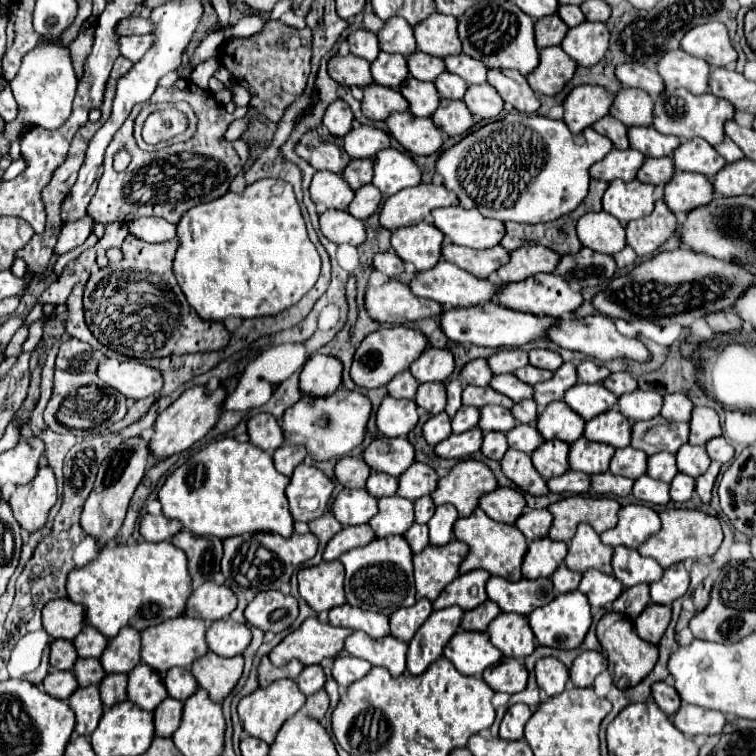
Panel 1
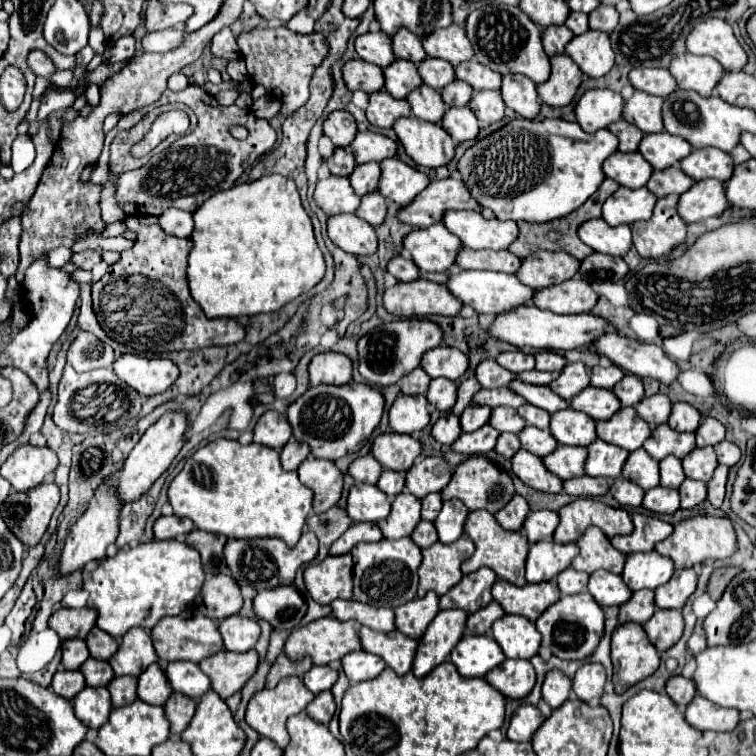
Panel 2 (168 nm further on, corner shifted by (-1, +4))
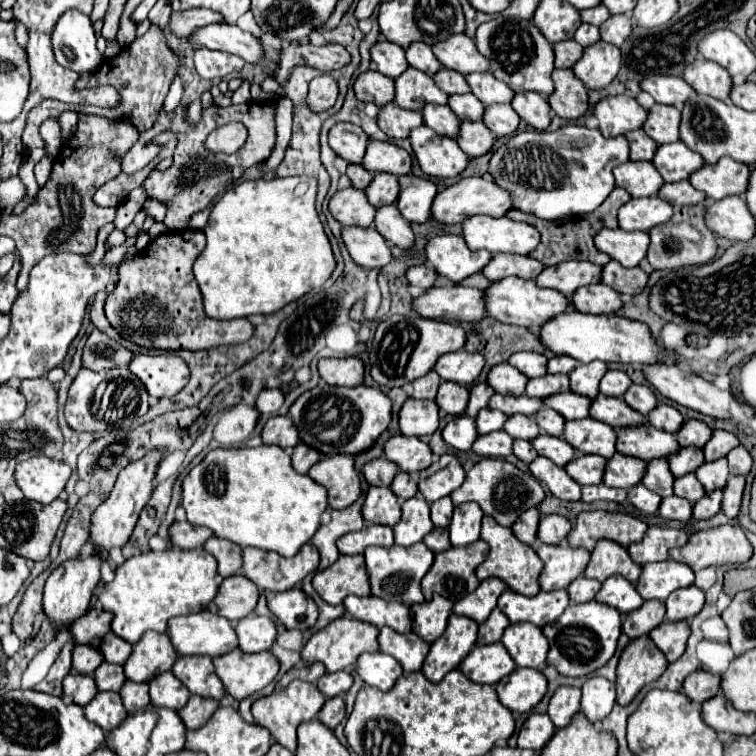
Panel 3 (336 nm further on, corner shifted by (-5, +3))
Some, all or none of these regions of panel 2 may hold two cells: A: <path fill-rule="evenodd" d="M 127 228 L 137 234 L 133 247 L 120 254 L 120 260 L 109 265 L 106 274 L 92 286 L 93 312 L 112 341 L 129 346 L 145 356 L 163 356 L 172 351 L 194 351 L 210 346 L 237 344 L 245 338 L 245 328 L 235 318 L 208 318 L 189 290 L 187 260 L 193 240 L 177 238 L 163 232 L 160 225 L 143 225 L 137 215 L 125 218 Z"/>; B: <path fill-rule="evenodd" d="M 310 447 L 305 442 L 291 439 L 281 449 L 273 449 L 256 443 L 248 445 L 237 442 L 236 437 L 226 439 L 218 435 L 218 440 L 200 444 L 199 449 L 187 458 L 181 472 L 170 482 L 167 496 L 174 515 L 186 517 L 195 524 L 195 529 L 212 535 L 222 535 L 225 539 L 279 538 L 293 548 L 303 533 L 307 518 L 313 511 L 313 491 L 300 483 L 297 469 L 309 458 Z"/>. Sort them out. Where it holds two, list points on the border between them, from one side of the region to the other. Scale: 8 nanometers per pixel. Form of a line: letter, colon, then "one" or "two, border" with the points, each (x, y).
A: one
B: two, border (279, 449), (278, 455), (281, 465), (287, 470), (296, 471)

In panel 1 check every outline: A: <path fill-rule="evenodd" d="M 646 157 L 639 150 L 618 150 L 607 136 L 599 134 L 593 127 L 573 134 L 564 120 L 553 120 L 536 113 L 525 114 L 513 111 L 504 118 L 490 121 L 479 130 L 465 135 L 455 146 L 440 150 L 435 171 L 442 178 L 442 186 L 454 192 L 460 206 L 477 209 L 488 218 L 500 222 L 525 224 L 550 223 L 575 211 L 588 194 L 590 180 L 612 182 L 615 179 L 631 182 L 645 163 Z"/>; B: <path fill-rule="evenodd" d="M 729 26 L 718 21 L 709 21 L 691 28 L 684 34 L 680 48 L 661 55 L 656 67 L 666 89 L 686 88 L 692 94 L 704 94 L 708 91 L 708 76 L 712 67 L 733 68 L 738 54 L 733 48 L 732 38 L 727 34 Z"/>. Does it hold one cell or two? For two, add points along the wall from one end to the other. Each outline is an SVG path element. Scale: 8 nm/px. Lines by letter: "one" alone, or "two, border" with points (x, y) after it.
A: two, border (613, 148), (590, 167), (589, 174), (592, 178)
B: two, border (680, 48), (696, 57), (701, 57), (711, 67)

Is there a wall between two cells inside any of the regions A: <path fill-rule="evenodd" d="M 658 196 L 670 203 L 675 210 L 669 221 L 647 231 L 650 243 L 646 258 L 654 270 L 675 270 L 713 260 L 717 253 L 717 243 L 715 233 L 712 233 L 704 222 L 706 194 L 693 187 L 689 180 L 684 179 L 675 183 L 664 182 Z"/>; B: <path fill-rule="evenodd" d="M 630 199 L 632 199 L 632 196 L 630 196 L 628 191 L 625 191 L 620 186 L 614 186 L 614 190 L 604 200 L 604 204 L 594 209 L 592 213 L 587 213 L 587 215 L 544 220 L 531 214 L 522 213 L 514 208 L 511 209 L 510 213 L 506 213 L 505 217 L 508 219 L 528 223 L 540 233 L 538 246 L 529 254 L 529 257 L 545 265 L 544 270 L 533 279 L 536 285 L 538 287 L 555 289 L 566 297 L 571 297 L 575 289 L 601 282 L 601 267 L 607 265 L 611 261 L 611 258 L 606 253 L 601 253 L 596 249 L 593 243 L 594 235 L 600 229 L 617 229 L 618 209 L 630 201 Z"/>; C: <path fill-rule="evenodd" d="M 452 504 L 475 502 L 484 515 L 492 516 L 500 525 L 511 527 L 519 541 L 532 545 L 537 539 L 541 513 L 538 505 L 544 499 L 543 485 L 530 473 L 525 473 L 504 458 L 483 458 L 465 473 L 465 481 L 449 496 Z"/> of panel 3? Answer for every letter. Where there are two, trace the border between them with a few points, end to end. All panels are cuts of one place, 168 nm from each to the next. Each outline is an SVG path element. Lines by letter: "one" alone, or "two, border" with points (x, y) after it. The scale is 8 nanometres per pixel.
A: two, border (705, 202), (686, 204), (675, 208)
B: two, border (545, 266), (562, 260), (580, 259), (590, 260), (600, 267)
C: two, border (537, 508), (530, 506), (523, 510), (515, 518), (511, 526)

